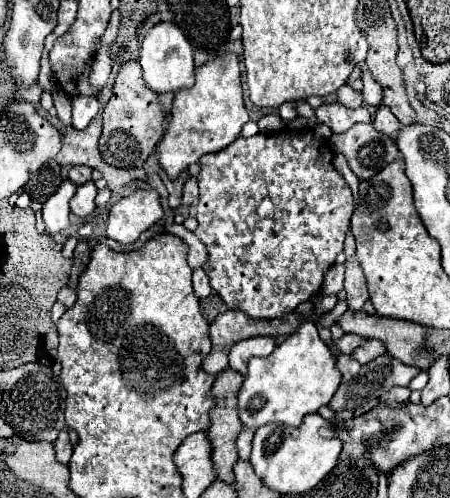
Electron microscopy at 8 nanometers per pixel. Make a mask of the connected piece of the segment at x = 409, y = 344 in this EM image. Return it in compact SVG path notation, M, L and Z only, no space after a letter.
M346 309L344 315L340 315L336 319L336 323L346 331L346 333L358 333L362 337L376 337L380 339L388 353L404 363L412 363L412 365L418 365L420 369L428 369L432 365L432 357L428 355L428 351L424 351L422 343L424 343L424 337L426 337L426 329L420 327L418 323L412 323L412 321L402 321L402 319L392 319L392 317L382 317L382 315L368 315L366 311L352 311L352 309Z

